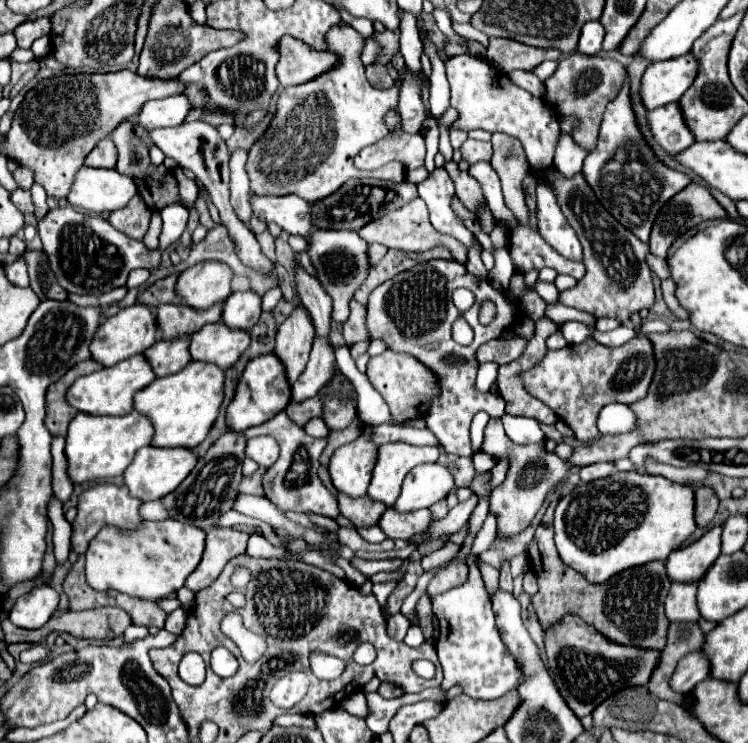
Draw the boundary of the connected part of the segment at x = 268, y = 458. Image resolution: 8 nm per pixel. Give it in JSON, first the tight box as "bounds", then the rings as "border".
{"bounds":[245,436,279,468],"border":[[[259,436],[259,438],[249,438],[245,446],[247,458],[255,460],[259,466],[269,468],[275,464],[279,456],[279,444],[271,436]]]}

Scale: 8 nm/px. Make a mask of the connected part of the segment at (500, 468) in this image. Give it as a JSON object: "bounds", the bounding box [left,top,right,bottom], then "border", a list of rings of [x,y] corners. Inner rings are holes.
{"bounds":[489,460,507,486],"border":[[[501,460],[491,470],[491,480],[489,480],[491,486],[499,486],[505,480],[505,474],[507,474],[507,460]]]}

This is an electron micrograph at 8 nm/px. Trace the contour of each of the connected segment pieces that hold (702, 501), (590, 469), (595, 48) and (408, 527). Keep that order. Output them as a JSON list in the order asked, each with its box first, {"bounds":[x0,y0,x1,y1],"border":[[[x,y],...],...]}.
[{"bounds":[695,486,717,528],"border":[[[699,486],[695,490],[695,522],[697,522],[697,528],[705,528],[711,524],[715,512],[717,512],[717,496],[711,488],[707,486]]]},{"bounds":[579,464,615,482],"border":[[[589,464],[589,466],[583,466],[579,476],[583,482],[593,482],[593,480],[599,480],[599,478],[605,478],[609,476],[611,472],[615,470],[613,464]]]},{"bounds":[577,20,603,56],"border":[[[591,20],[589,24],[585,24],[585,28],[581,30],[581,38],[579,38],[579,46],[577,46],[577,52],[581,54],[587,54],[587,56],[593,56],[601,50],[601,42],[603,42],[603,26],[601,22],[597,20]]]},{"bounds":[379,508,433,540],"border":[[[387,508],[379,520],[379,526],[389,538],[409,540],[411,536],[427,530],[427,526],[431,522],[433,522],[433,514],[429,508],[417,510],[417,512],[407,512],[407,514],[399,514],[393,508]]]}]

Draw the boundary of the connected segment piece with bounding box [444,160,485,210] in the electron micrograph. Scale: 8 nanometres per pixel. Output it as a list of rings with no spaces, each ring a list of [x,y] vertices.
[[[453,160],[446,162],[444,168],[453,180],[456,195],[461,198],[461,202],[463,202],[467,208],[471,208],[471,210],[477,210],[477,204],[485,200],[485,198],[483,198],[483,192],[481,192],[481,186],[477,184],[477,180],[471,178],[467,171],[459,170],[457,163]]]

